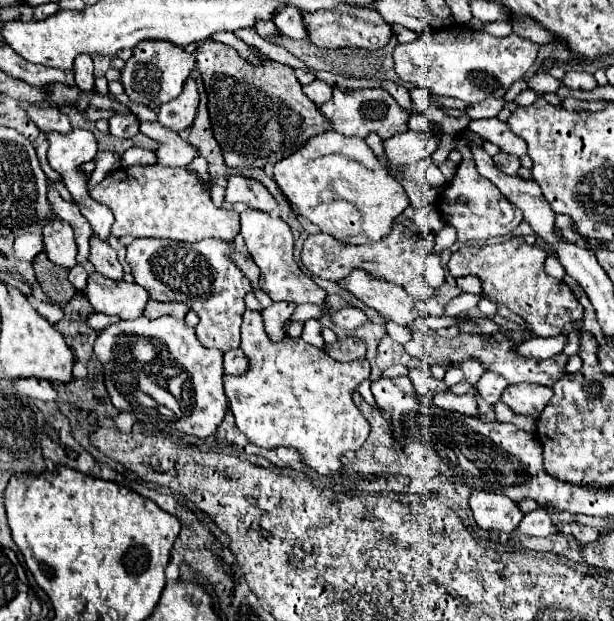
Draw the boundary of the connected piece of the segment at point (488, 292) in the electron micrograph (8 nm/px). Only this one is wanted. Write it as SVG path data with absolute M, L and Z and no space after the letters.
M513 237L505 243L485 247L461 247L449 259L449 271L453 277L477 275L483 283L483 293L495 303L503 303L517 313L527 325L529 333L537 337L559 335L565 323L583 317L583 305L577 301L573 291L559 279L545 273L545 259L549 257L537 245L527 245L523 237Z

